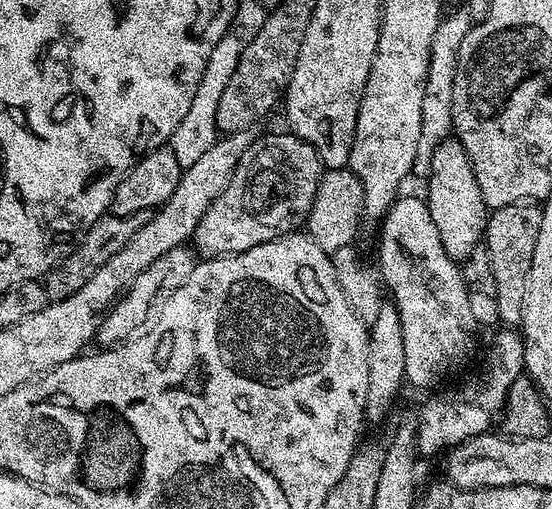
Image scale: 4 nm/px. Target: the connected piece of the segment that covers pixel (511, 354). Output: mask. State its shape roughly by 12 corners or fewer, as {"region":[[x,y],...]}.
{"region":[[501,328],[489,367],[426,400],[418,455],[492,427],[523,372],[525,344]]}

